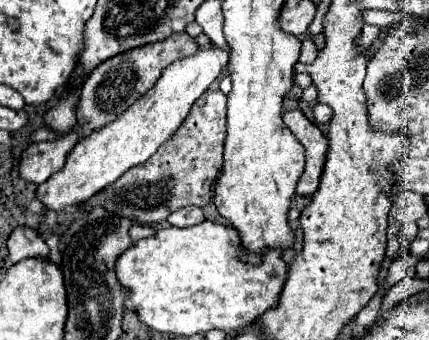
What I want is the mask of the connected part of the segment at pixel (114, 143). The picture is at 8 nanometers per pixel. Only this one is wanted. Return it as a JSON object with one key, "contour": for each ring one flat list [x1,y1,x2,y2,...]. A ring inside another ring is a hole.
{"contour":[[210,44,208,48,198,46,192,56,176,60,164,68,164,74,160,74,158,82,144,96,140,96,140,100,136,100,130,108,126,108,126,112,116,116,116,120,104,128,80,138,68,154,64,168,52,174,44,184,36,186,36,198,42,202,42,206,52,212,60,212,68,206,80,206,106,186,114,184,132,166,146,162,158,150,158,146,172,138,180,124,184,124,192,104,222,74,228,58,228,52]]}

